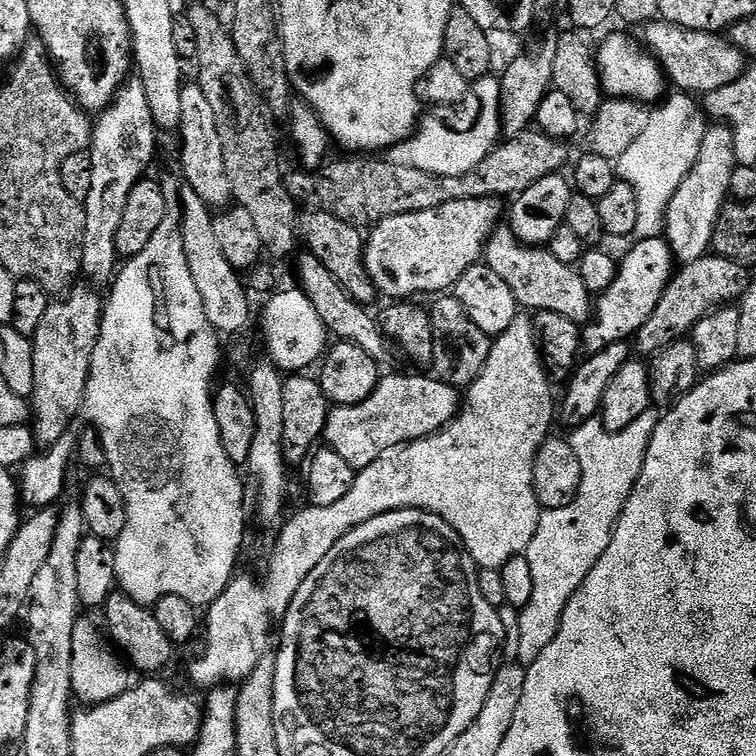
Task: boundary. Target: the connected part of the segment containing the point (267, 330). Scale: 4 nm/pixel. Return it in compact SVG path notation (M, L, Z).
M293 286L289 292L283 290L267 297L268 305L264 308L264 344L268 347L267 359L271 360L281 373L300 374L313 364L321 363L322 357L330 347L330 333L324 327L318 310L310 298L299 287Z

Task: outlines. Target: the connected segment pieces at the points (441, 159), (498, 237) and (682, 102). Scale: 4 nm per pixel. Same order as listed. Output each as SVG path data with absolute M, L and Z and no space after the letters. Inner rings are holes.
M489 74L475 81L474 96L480 99L480 117L473 128L468 128L465 132L455 132L440 120L421 119L416 131L408 139L387 149L387 160L394 162L394 166L414 166L414 170L426 170L426 174L443 176L457 176L466 174L466 170L474 170L474 166L478 166L482 158L490 155L502 136L499 79Z
M507 226L497 227L486 245L486 263L514 290L514 298L521 309L553 312L570 318L581 326L588 323L594 312L594 296L586 290L579 271L566 262L558 262L544 246L524 244ZM532 308L532 309L528 309Z
M676 90L673 93L651 109L650 126L646 126L638 142L632 143L630 150L626 150L618 162L619 179L630 185L634 198L638 198L636 240L649 240L664 232L664 215L668 212L670 198L674 198L678 186L682 186L682 178L690 174L698 158L698 150L702 150L706 113L701 101L686 92Z

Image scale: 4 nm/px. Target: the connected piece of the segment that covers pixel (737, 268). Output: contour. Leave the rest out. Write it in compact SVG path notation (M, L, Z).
M715 254L698 258L698 262L690 262L673 271L672 280L666 286L658 306L654 306L654 314L650 314L642 330L636 332L635 351L644 358L656 356L662 350L674 346L674 342L685 339L691 333L692 327L702 318L706 318L706 314L735 305L748 289L748 272L745 265Z

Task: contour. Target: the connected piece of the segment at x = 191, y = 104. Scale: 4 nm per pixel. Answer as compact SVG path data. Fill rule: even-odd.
M185 83L182 90L182 118L178 134L181 134L180 168L184 171L183 183L192 188L198 194L198 198L202 198L202 202L206 202L213 210L220 210L231 205L234 197L230 186L230 174L226 174L226 158L222 158L222 138L218 135L218 121L214 119L214 110L206 99L206 94L202 94L199 83Z

